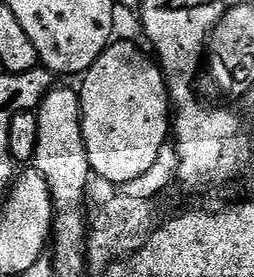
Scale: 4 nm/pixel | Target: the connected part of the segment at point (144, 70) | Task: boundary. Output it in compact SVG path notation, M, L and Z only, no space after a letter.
M110 42L80 80L81 132L92 174L109 183L133 185L129 183L143 178L156 165L165 147L165 138L170 138L171 100L165 73L160 66L152 58L149 60L135 44L117 42Z

